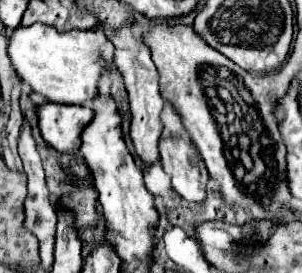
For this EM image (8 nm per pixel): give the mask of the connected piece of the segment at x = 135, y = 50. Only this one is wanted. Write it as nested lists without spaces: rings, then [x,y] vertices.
[[[122,27],[116,33],[106,31],[108,39],[114,45],[114,65],[124,77],[126,91],[130,95],[130,111],[132,111],[132,125],[130,125],[130,137],[136,149],[136,155],[144,161],[146,167],[152,167],[158,163],[158,139],[162,133],[162,121],[160,111],[164,107],[164,99],[158,89],[158,71],[150,59],[148,47],[142,43],[142,39],[136,39],[130,31],[130,27]]]

